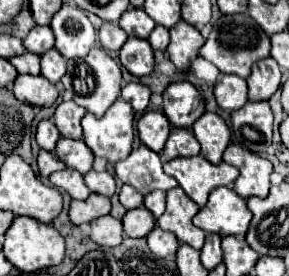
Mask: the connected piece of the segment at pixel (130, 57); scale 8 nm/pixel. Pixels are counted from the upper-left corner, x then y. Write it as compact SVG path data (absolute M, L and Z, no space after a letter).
M129 37L119 51L121 65L135 77L145 77L155 69L155 55L147 39Z

